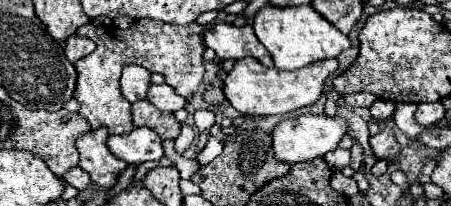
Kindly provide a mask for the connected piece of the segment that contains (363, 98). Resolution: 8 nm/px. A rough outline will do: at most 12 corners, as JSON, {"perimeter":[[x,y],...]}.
{"perimeter":[[369,92],[345,94],[343,100],[349,106],[369,108],[377,96]]}

